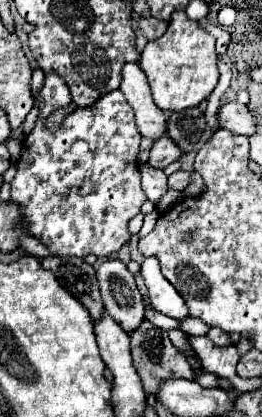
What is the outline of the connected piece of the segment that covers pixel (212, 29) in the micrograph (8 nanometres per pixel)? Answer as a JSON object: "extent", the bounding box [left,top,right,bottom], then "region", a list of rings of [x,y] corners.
{"extent":[202,19,230,55],"region":[[[202,19],[202,29],[206,29],[210,35],[214,35],[216,39],[216,49],[224,49],[224,51],[216,51],[218,55],[224,55],[228,49],[228,41],[230,41],[230,33],[224,27],[216,27],[212,25],[208,19]]]}

